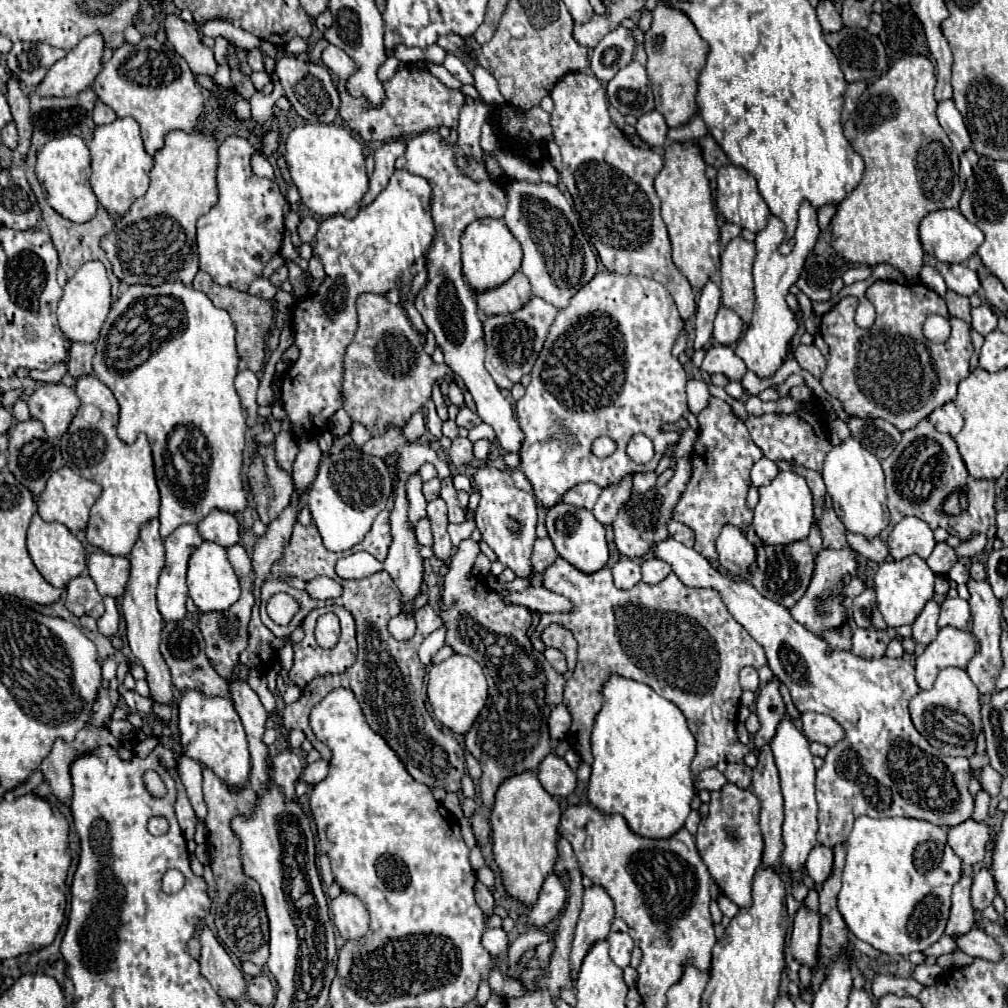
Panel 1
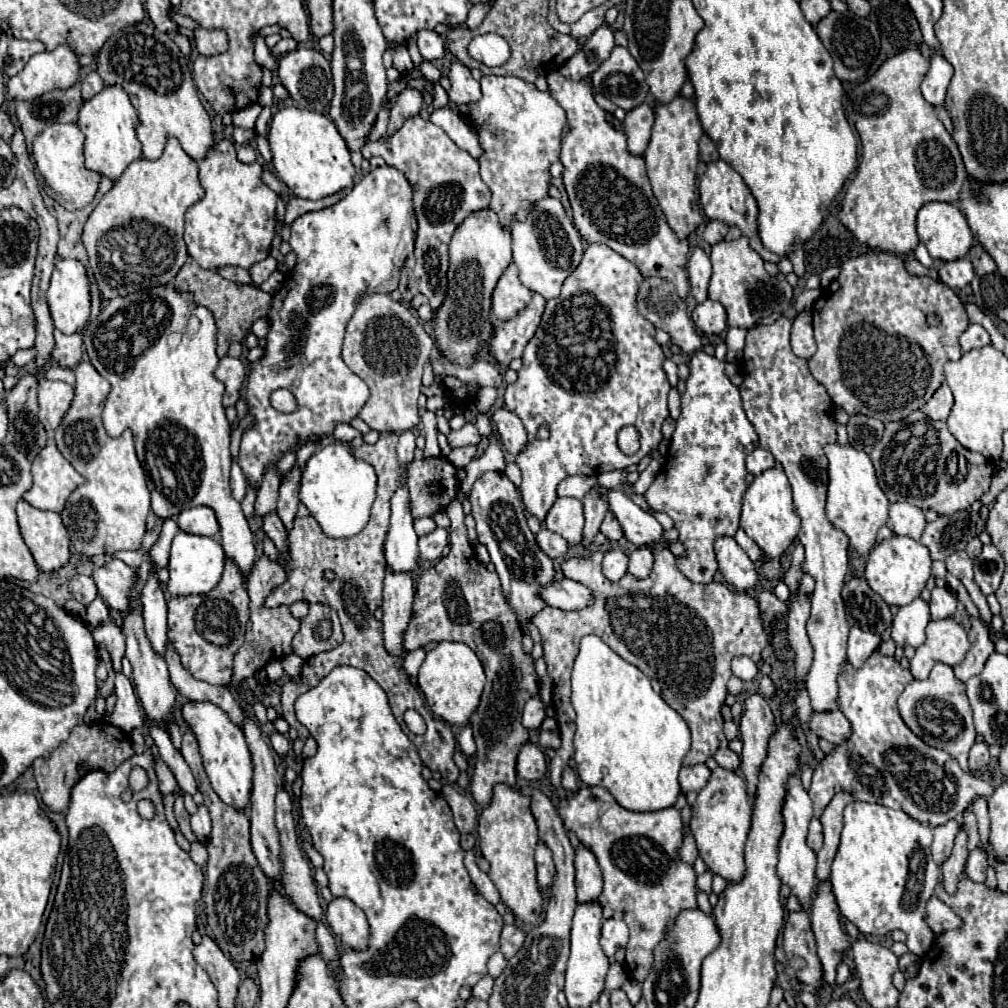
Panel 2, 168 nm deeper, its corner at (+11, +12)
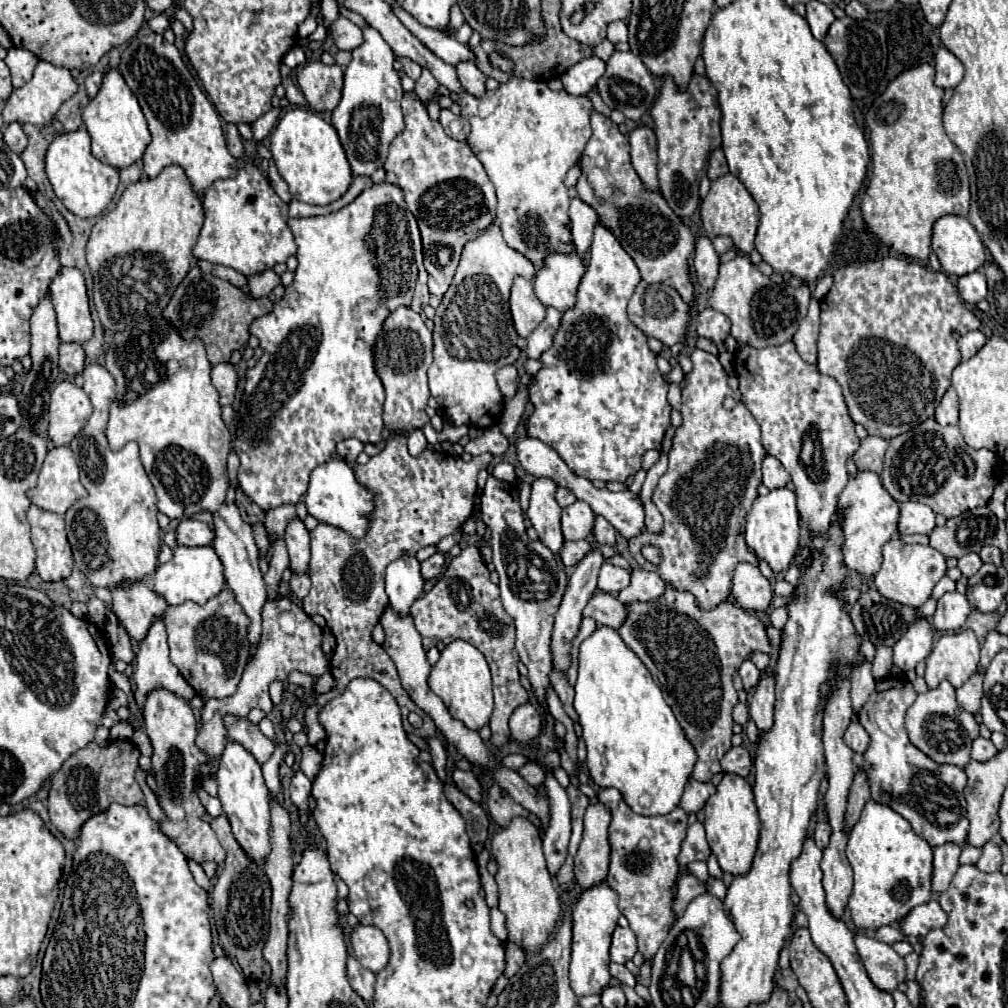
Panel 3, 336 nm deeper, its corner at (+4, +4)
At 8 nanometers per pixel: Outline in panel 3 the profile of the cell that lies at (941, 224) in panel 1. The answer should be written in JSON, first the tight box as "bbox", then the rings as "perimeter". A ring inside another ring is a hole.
{"bbox":[931,216,985,276],"perimeter":[[[943,216],[933,224],[931,250],[937,254],[941,268],[951,276],[963,276],[985,264],[985,246],[963,216]]]}

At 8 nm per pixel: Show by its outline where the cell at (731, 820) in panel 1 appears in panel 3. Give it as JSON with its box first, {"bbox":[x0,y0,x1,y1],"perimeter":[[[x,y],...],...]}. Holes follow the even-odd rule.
{"bbox":[703,774,761,876],"perimeter":[[[725,774],[717,786],[717,792],[707,800],[703,812],[705,812],[707,842],[711,846],[711,852],[717,856],[721,870],[733,876],[747,874],[757,850],[757,838],[761,826],[753,802],[753,790],[747,784],[747,780],[737,774]]]}

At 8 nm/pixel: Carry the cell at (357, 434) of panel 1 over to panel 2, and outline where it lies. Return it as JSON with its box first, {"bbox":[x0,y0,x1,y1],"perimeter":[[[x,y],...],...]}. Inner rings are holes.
{"bbox":[334,424,362,442],"perimeter":[[[338,424],[334,430],[334,438],[340,442],[352,442],[356,436],[362,436],[358,430],[354,430],[350,424]]]}

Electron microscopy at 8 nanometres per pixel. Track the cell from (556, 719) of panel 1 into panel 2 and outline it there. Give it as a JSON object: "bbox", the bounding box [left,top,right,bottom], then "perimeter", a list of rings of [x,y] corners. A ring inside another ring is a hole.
{"bbox":[522,696,546,730],"perimeter":[[[538,696],[530,698],[524,706],[524,712],[522,712],[522,724],[530,730],[530,728],[540,728],[542,726],[542,720],[546,718],[546,712],[544,712],[544,704]]]}

